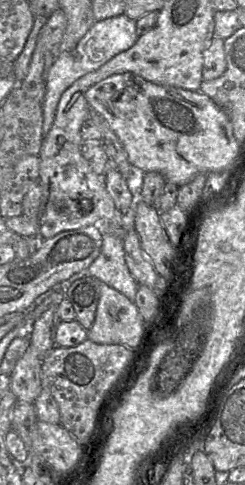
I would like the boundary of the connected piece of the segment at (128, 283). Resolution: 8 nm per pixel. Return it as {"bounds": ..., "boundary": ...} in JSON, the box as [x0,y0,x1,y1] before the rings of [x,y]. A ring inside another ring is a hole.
{"bounds":[88,235,139,301],"boundary":[[[103,235],[100,253],[89,266],[88,271],[90,276],[134,301],[139,285],[126,265],[121,237]]]}

